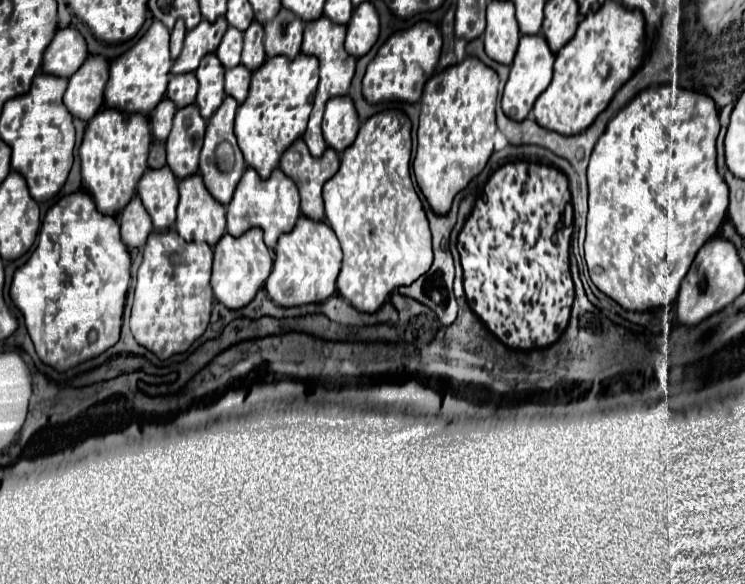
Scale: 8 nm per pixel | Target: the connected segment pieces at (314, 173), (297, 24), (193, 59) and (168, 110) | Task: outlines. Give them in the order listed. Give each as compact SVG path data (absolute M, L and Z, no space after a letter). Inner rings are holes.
M296 139L282 155L280 169L298 185L302 197L302 215L324 221L322 185L338 171L340 157L334 149L326 149L322 157L312 157L306 143Z
M280 9L276 19L264 25L264 47L268 57L284 55L294 59L300 53L304 21L290 9Z
M226 17L216 19L214 23L202 19L200 25L196 25L192 31L186 33L184 49L180 57L172 65L172 73L192 73L200 65L200 59L208 53L214 53L220 45L220 39L224 37L224 31L228 29Z
M162 99L158 107L150 113L150 125L152 125L152 135L158 141L166 141L172 129L172 119L176 113L176 105L170 99Z

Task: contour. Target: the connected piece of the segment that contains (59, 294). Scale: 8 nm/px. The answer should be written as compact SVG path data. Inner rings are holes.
M78 191L62 197L44 217L38 247L30 259L16 269L10 287L10 297L14 305L22 311L28 335L34 341L36 353L42 363L54 367L56 371L66 371L92 357L98 357L120 339L122 311L126 303L126 293L130 285L130 255L120 239L120 225L114 217L96 211L92 197L86 191ZM90 331L96 331L96 341L90 341Z

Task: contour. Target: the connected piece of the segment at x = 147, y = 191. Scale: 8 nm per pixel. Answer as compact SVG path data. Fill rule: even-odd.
M168 167L148 169L140 183L138 195L152 217L154 229L170 229L176 221L176 205L178 205L178 179L172 175Z

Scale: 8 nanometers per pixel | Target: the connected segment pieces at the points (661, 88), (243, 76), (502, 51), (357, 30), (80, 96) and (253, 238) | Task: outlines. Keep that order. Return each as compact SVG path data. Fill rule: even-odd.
M658 85L644 89L620 109L598 139L586 172L588 213L584 251L592 283L624 309L648 311L670 305L698 249L724 223L728 185L716 169L718 131L718 109L708 95L676 85Z
M244 65L232 67L226 71L226 95L234 97L238 103L244 103L248 97L248 87L250 87L250 71Z
M492 1L488 5L488 27L484 33L486 55L498 63L510 65L520 41L512 1Z
M368 1L360 3L354 9L352 19L348 21L346 51L356 59L366 55L372 49L372 45L378 41L378 33L380 33L380 21L374 5Z
M90 55L84 61L84 67L72 75L66 89L66 107L68 111L88 121L102 107L104 87L108 81L108 61L102 55Z
M258 227L248 229L240 237L232 237L226 233L214 247L214 267L212 267L214 297L228 309L242 309L256 297L258 289L264 285L270 271L272 271L272 255L262 241L262 229Z

